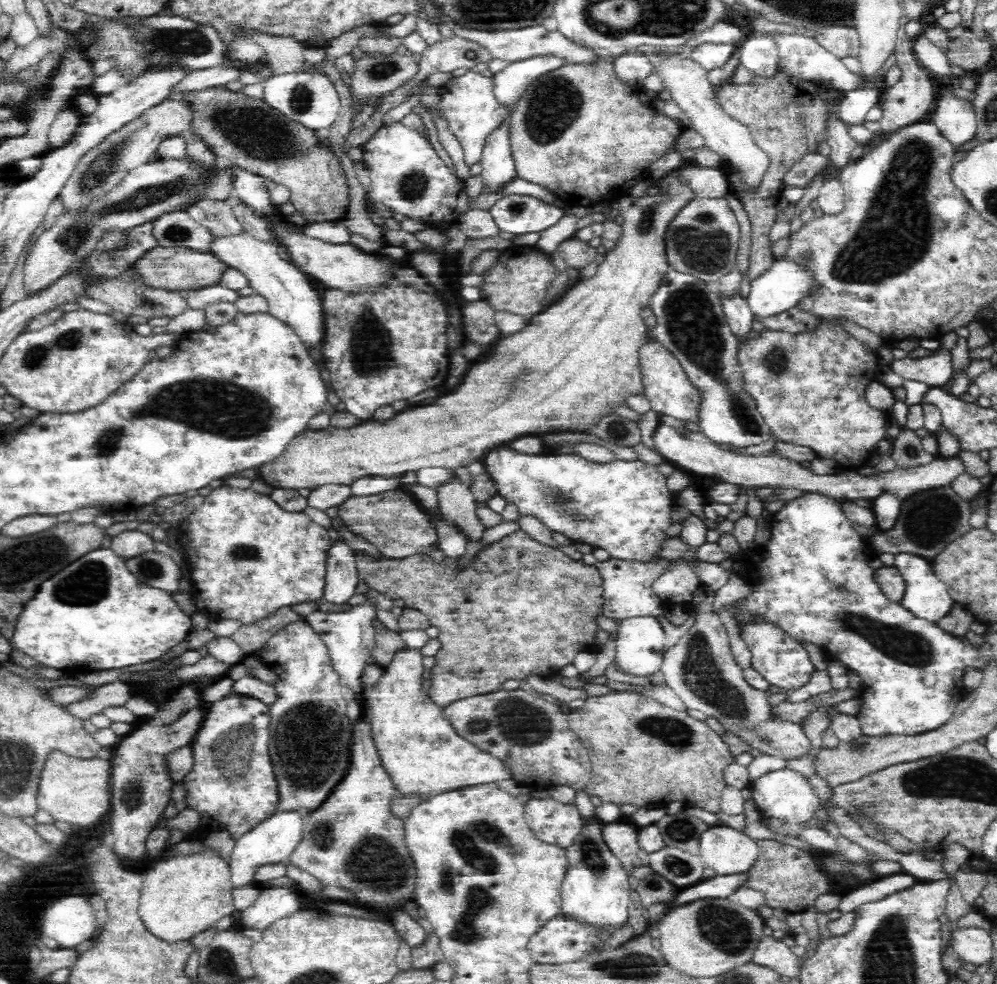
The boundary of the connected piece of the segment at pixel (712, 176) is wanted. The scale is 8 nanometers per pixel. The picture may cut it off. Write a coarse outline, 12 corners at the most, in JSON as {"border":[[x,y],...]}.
{"border":[[698,164],[684,172],[698,197],[730,193],[730,175]]}

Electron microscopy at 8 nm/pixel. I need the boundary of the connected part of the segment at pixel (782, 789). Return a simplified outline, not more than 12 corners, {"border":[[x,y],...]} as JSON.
{"border":[[782,768],[750,784],[762,818],[788,827],[823,813],[797,771]]}

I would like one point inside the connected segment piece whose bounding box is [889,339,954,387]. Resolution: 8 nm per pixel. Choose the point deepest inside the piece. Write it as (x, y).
(934, 370)

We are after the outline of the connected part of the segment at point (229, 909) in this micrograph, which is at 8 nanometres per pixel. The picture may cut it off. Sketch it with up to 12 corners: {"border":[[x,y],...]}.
{"border":[[220,850],[170,854],[143,872],[152,934],[189,940],[235,911]]}

